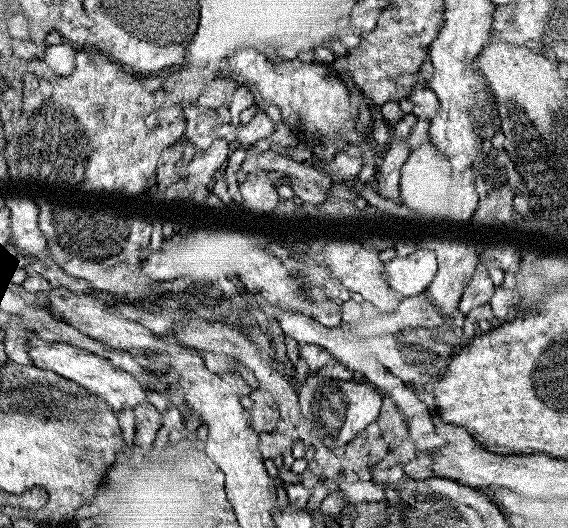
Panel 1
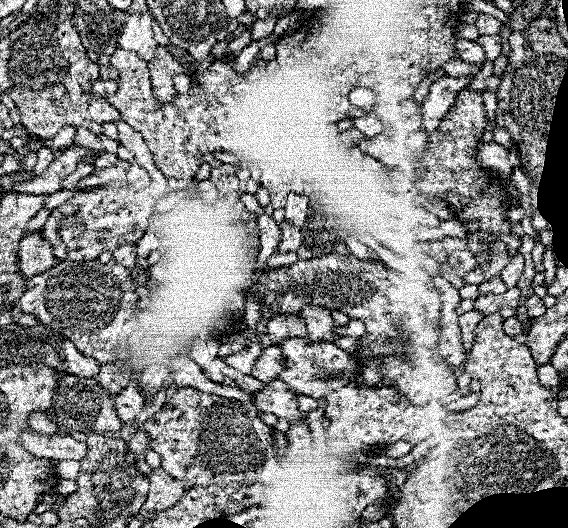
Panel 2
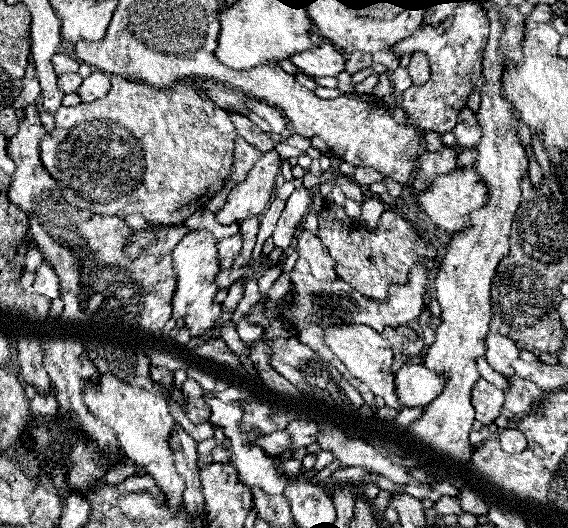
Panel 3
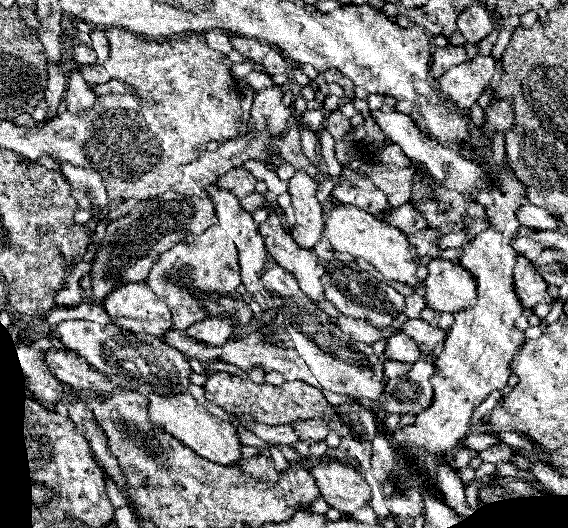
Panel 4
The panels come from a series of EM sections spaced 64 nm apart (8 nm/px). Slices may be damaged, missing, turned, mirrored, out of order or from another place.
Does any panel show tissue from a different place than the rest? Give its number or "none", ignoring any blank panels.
2

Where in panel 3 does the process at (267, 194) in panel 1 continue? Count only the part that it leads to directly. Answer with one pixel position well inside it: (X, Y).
(296, 206)

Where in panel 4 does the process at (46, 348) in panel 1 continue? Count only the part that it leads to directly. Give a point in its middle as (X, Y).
(181, 415)

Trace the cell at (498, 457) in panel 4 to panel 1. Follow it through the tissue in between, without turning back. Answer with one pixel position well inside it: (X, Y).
(397, 432)

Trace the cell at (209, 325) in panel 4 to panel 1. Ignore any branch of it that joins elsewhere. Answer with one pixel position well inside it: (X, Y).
(162, 266)

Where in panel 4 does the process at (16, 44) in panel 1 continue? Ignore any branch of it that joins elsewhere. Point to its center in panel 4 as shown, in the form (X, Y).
(94, 75)

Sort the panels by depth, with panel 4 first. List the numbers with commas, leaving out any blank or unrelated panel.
4, 3, 1

